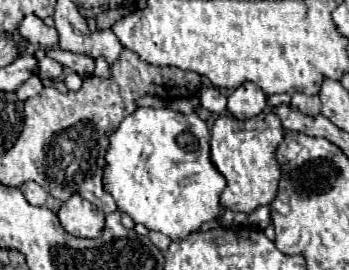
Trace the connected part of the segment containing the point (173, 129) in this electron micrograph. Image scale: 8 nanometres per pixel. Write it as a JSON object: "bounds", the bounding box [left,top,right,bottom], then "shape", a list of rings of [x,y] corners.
{"bounds":[103,107,225,241],"shape":[[[139,107],[135,113],[125,117],[119,127],[109,135],[109,147],[105,153],[103,167],[103,187],[113,195],[117,209],[129,215],[135,223],[145,225],[151,231],[167,235],[171,241],[185,239],[189,233],[197,231],[201,223],[211,221],[219,213],[219,195],[225,189],[223,175],[215,169],[209,159],[209,129],[205,125],[205,137],[193,137],[189,121],[173,109],[153,109]]]}

